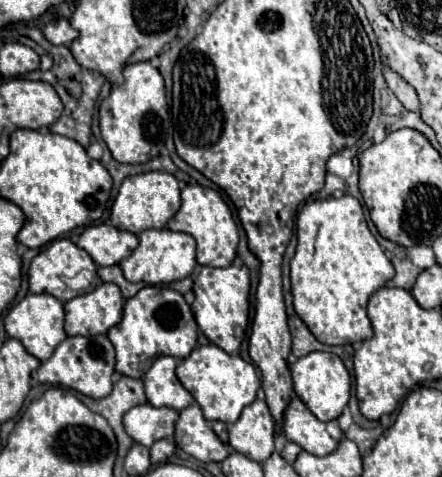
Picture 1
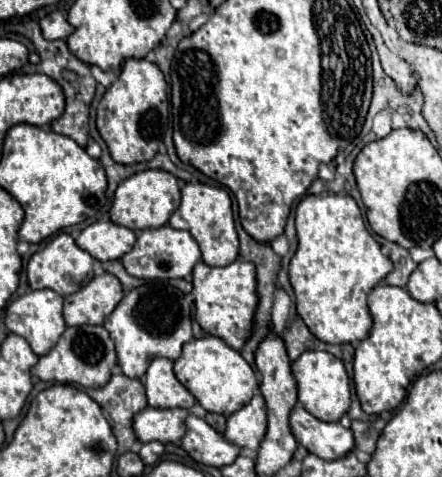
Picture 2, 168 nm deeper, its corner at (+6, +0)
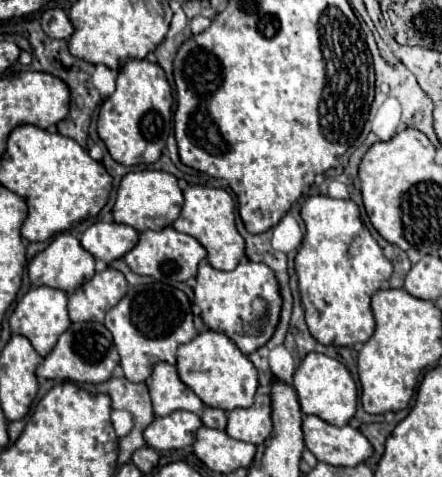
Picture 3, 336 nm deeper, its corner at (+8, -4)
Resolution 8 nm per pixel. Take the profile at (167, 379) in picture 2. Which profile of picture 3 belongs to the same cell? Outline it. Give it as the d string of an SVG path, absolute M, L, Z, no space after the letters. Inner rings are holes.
M158 363L146 383L150 389L154 413L160 417L178 409L196 413L204 407L200 397L180 381L176 367L170 363Z

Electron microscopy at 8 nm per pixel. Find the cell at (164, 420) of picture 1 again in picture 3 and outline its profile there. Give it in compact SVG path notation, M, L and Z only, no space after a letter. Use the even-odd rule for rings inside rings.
M174 411L166 417L156 417L144 431L144 439L152 449L182 449L196 441L196 431L202 419L190 411Z

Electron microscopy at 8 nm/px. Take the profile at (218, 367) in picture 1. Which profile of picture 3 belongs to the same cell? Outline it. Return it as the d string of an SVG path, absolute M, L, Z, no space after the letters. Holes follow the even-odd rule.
M204 331L192 341L178 347L178 375L180 379L204 401L208 407L232 411L238 407L250 407L258 387L256 367L236 347L236 343L220 331Z

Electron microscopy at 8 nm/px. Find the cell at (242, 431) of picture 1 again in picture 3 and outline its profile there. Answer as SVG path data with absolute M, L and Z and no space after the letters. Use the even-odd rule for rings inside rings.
M258 393L254 397L252 407L246 409L234 409L228 413L228 427L226 433L238 441L260 445L264 443L272 433L272 421L270 421L272 401L270 395Z

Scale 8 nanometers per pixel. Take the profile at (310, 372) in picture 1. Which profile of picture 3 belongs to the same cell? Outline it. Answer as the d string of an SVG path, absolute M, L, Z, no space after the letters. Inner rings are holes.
M308 353L300 367L294 373L294 389L298 395L300 409L306 415L316 415L336 427L348 425L348 421L356 413L358 403L358 387L350 375L350 371L336 359L322 353Z

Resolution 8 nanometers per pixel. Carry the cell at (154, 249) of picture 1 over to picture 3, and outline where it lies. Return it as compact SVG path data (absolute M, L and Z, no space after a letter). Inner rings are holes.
M164 227L160 231L142 231L136 247L124 255L128 267L138 275L148 275L162 281L188 281L196 277L198 263L206 257L206 249L190 235L176 231L174 227Z

